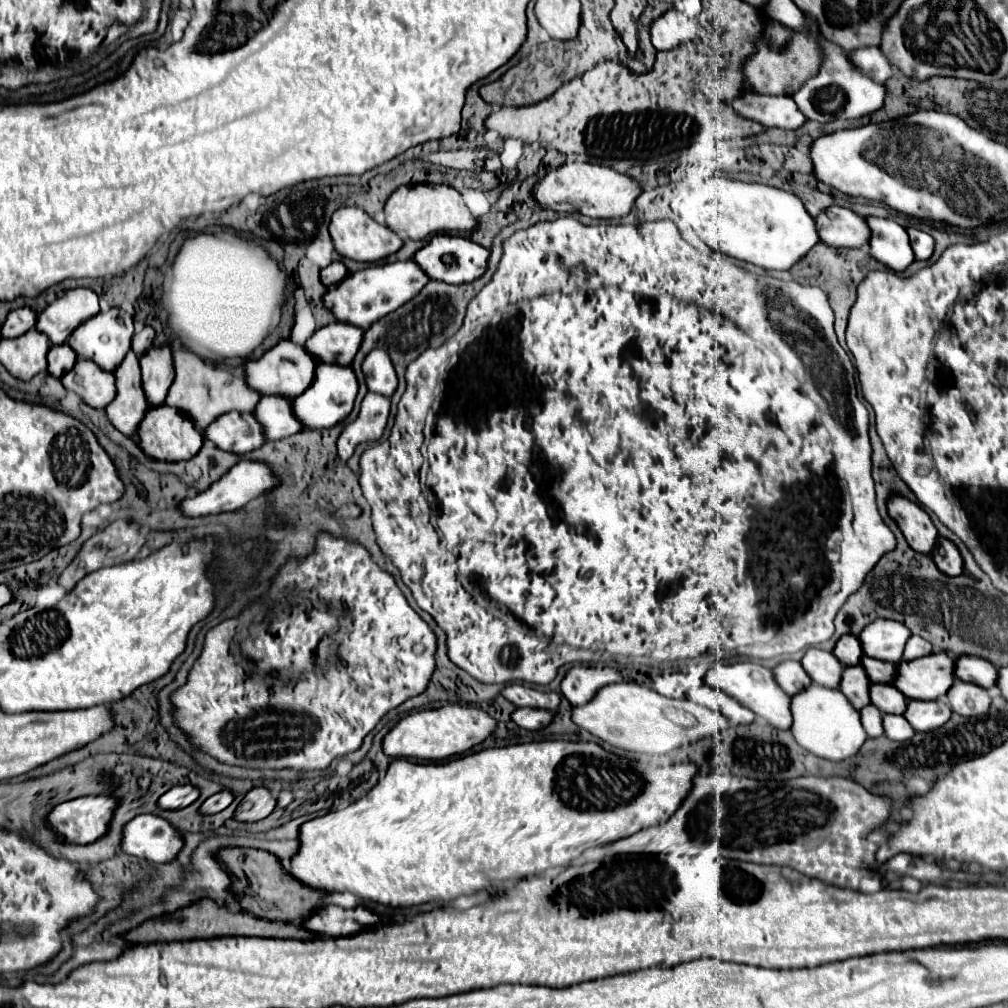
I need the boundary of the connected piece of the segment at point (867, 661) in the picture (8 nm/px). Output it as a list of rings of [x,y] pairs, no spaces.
[[[862,657],[862,667],[866,669],[872,683],[892,683],[896,677],[896,665],[886,663],[886,661]]]

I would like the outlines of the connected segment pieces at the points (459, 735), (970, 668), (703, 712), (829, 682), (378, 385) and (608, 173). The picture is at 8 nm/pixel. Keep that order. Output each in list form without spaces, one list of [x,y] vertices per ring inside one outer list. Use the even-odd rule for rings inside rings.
[[[446,705],[440,709],[426,709],[416,711],[398,721],[394,729],[390,729],[382,739],[384,755],[396,757],[414,757],[414,759],[428,759],[428,761],[442,761],[460,753],[466,753],[480,741],[484,741],[496,729],[496,721],[476,707],[460,707],[460,705]]]
[[[960,657],[956,659],[956,677],[968,683],[976,683],[980,687],[994,687],[998,679],[998,669],[986,659],[980,657]]]
[[[612,683],[602,687],[590,703],[574,707],[572,719],[578,727],[590,731],[602,741],[608,741],[610,745],[648,755],[662,755],[682,747],[684,743],[714,735],[728,723],[724,715],[708,707],[690,703],[688,699],[668,699],[636,683]]]
[[[808,649],[802,659],[802,667],[812,677],[814,683],[822,687],[838,689],[844,665],[834,657],[834,653],[822,649]]]
[[[372,349],[368,353],[368,357],[362,363],[362,371],[366,375],[368,391],[380,393],[386,397],[390,397],[396,391],[396,387],[398,387],[396,371],[392,367],[388,353],[384,353],[382,349]]]
[[[568,163],[550,173],[546,173],[534,187],[532,197],[542,209],[552,209],[556,213],[580,213],[594,219],[616,219],[630,213],[634,199],[642,193],[638,183],[624,173],[616,173],[610,167],[590,165],[590,163]],[[562,187],[562,191],[558,191]],[[564,193],[564,201],[562,199]]]

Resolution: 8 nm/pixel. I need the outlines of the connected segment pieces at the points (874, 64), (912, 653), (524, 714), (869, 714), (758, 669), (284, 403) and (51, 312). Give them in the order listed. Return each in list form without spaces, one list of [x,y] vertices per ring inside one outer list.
[[[862,47],[862,49],[856,49],[856,51],[850,51],[850,57],[852,57],[852,61],[860,69],[864,69],[864,73],[870,79],[874,79],[878,83],[884,83],[896,71],[894,65],[890,65],[886,55],[880,51],[880,47]]]
[[[912,635],[912,637],[908,639],[908,643],[906,643],[902,661],[914,661],[914,659],[926,657],[926,655],[930,655],[930,653],[932,653],[932,645],[930,645],[926,639],[922,639],[922,637],[918,637],[918,635]]]
[[[524,707],[524,709],[516,709],[512,713],[512,721],[516,725],[524,727],[524,729],[532,729],[534,731],[534,729],[540,729],[540,727],[552,723],[554,715],[556,715],[556,711],[548,711],[548,709],[528,709],[528,707]]]
[[[866,705],[866,707],[860,711],[860,715],[862,715],[862,725],[864,725],[868,737],[880,737],[880,735],[884,735],[882,713],[880,713],[878,707]]]
[[[744,661],[744,663],[734,663],[734,665],[714,665],[706,675],[706,683],[712,687],[718,687],[722,691],[728,691],[728,695],[732,695],[738,703],[742,703],[744,707],[754,711],[758,717],[772,723],[772,727],[780,727],[780,729],[792,727],[790,697],[778,687],[774,673],[766,667],[762,667],[760,663]]]
[[[264,395],[254,409],[254,415],[264,425],[266,441],[278,441],[304,429],[292,411],[292,401],[282,395]]]
[[[70,289],[52,305],[48,305],[48,309],[38,317],[36,329],[46,333],[54,345],[62,345],[80,323],[98,311],[98,295],[92,289]]]

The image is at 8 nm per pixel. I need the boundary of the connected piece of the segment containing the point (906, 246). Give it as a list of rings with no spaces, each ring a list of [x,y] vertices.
[[[868,217],[866,221],[872,231],[870,255],[898,273],[906,271],[914,261],[914,253],[906,229],[892,219]]]

